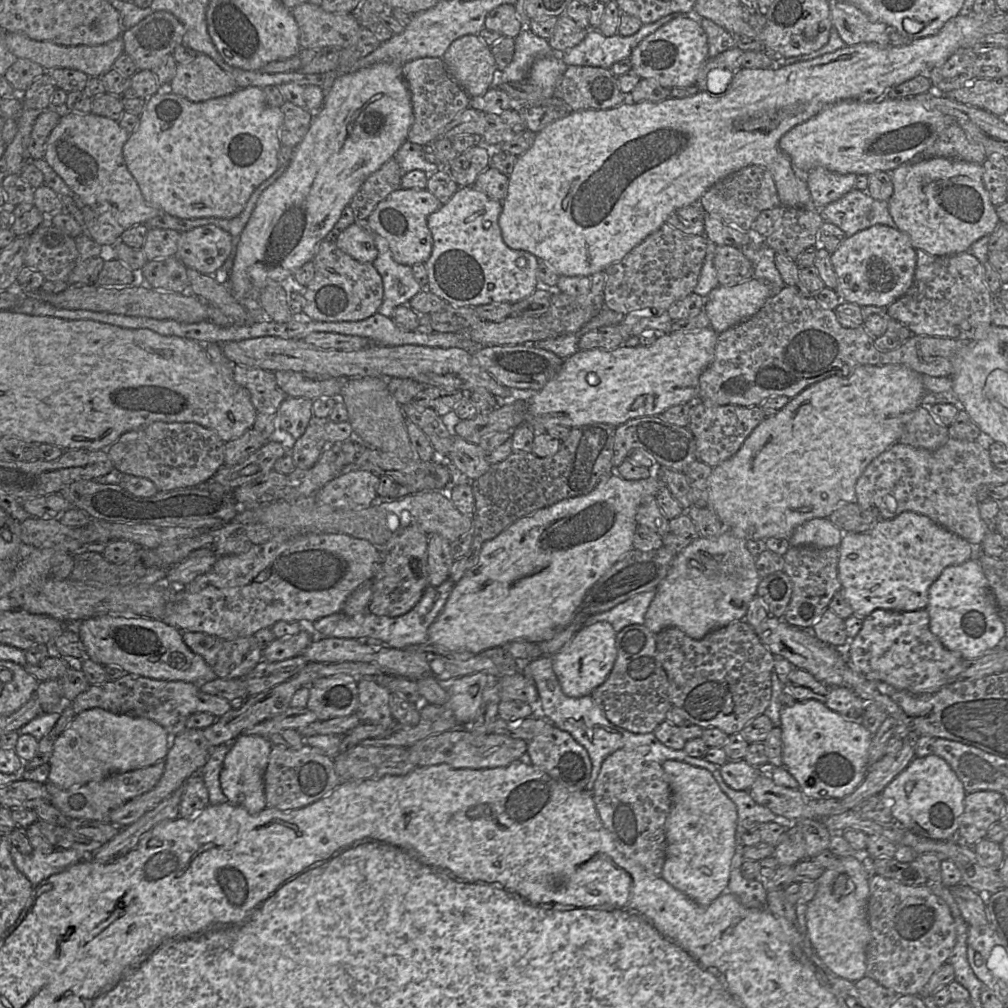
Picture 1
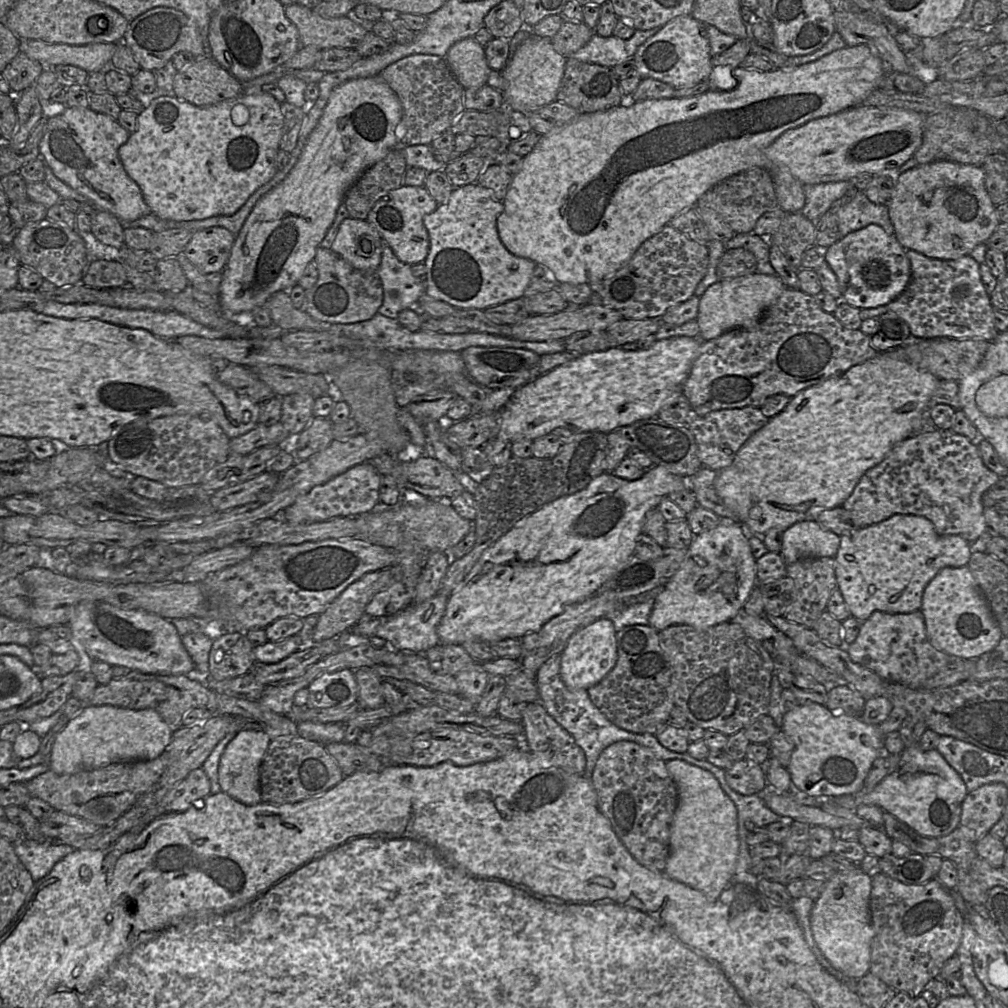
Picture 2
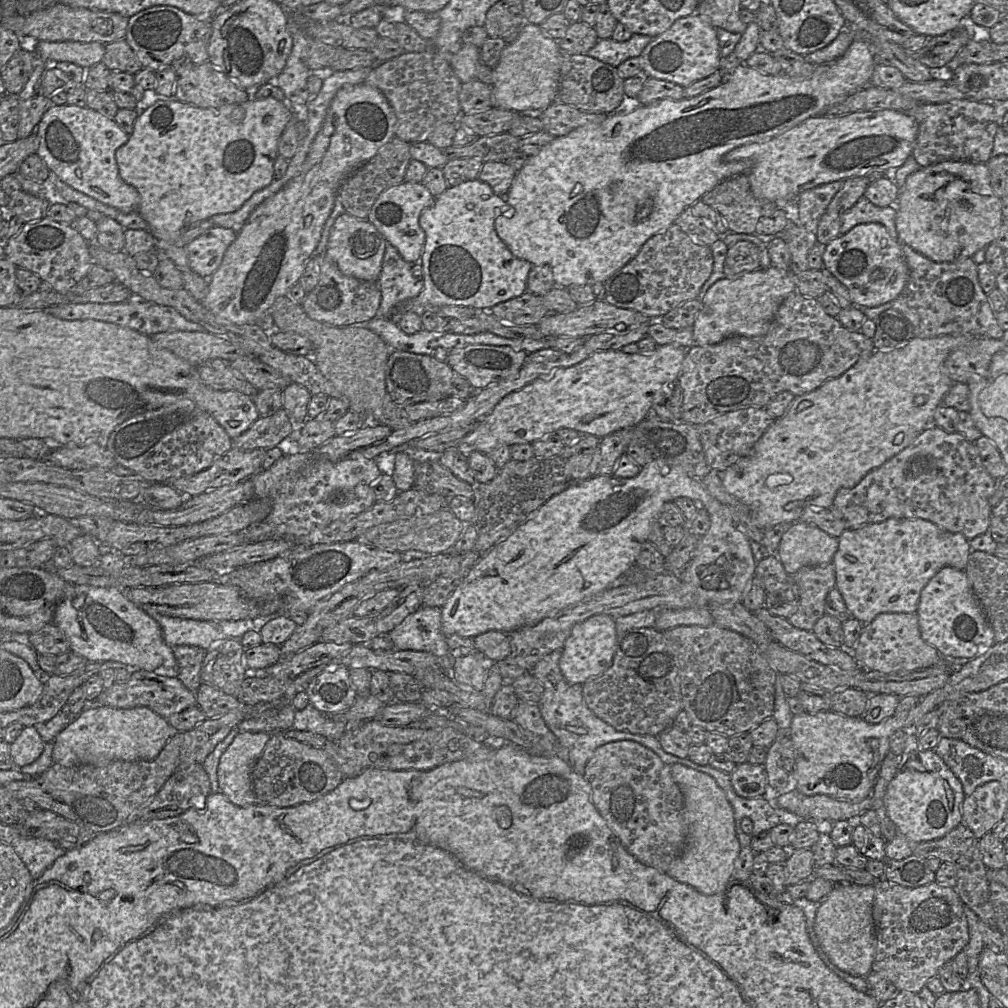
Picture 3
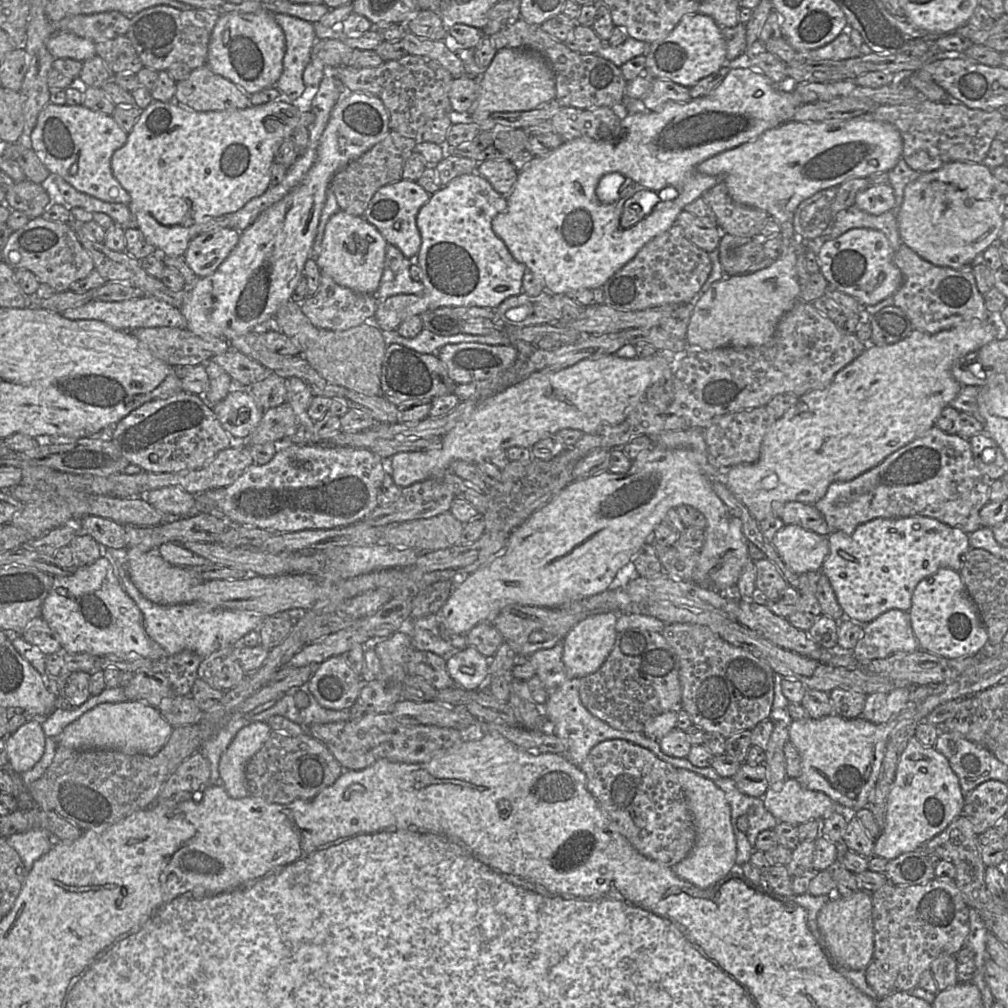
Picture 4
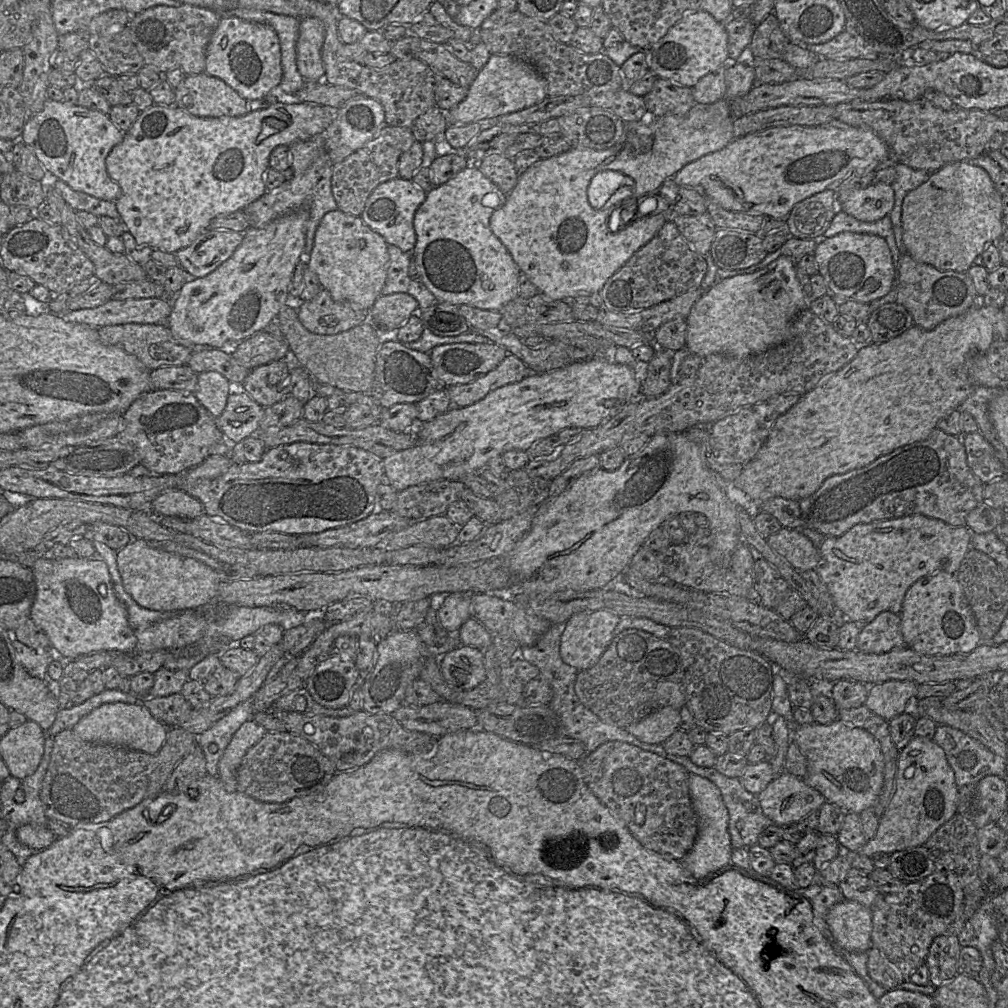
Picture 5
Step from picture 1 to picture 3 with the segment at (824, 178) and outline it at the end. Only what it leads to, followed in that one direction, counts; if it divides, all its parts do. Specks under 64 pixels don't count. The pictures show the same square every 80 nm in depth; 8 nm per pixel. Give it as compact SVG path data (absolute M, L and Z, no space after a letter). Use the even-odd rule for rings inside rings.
M844 180L829 182L803 191L795 201L795 213L790 213L790 221L807 231L816 232L821 216L843 182Z

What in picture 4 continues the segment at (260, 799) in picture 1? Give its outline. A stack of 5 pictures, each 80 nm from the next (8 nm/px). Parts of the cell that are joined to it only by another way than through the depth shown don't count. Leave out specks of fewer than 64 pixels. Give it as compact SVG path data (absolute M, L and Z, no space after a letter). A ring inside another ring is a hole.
M249 723L236 734L222 754L219 776L230 797L241 799L249 796L245 780L246 765L266 742L271 731L267 723Z

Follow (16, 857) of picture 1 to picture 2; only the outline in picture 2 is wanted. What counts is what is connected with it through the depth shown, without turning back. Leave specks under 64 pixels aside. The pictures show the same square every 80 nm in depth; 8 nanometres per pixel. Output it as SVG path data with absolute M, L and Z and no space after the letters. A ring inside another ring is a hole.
M27 839L13 846L17 857L35 882L44 878L57 862L75 850L68 845L53 845L47 840L37 842Z

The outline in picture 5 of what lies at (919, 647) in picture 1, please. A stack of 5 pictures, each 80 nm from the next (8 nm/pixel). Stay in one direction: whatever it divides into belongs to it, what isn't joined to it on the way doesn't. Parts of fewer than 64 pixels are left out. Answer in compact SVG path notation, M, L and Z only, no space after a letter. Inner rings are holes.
M883 611L871 622L861 626L855 650L868 654L882 654L902 647L906 646L899 614Z

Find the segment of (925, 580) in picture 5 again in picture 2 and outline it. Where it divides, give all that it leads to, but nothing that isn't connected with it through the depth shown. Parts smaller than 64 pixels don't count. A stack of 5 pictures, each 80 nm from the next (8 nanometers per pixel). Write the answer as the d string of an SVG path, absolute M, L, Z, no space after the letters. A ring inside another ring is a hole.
M967 565L941 569L925 587L920 611L924 616L929 642L935 649L948 655L977 659L994 649L1003 637L988 602Z

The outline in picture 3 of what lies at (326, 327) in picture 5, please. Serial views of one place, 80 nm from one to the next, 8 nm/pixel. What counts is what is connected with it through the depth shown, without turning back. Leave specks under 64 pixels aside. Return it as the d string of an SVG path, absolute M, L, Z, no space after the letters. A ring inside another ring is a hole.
M315 254L315 259L319 266L319 281L316 287L306 294L301 305L311 319L341 327L366 322L377 316L381 304L378 281L344 275L325 255Z

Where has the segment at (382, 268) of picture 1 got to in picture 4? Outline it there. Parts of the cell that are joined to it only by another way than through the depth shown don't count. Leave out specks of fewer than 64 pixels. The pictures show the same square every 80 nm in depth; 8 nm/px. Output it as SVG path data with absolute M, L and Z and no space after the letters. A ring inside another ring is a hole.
M387 245L383 275L374 294L378 301L397 294L423 294L423 283L414 281L410 276L410 265L413 261L404 256L396 246Z

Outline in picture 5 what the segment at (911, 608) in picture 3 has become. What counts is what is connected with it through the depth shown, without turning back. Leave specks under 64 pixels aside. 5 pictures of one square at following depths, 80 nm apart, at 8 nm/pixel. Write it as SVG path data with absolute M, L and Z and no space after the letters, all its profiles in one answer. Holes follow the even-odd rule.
M922 514L859 523L841 536L826 536L819 548L819 562L815 570L825 583L837 610L847 620L863 626L883 611L899 614L906 591L919 578L938 571L956 573L971 548L972 534L966 525L951 526Z

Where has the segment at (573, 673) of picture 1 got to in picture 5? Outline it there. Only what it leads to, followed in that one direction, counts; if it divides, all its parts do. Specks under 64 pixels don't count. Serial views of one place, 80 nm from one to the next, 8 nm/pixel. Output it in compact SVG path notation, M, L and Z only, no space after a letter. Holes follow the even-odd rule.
M607 610L582 611L566 623L560 656L578 672L594 666L610 646L621 616Z

